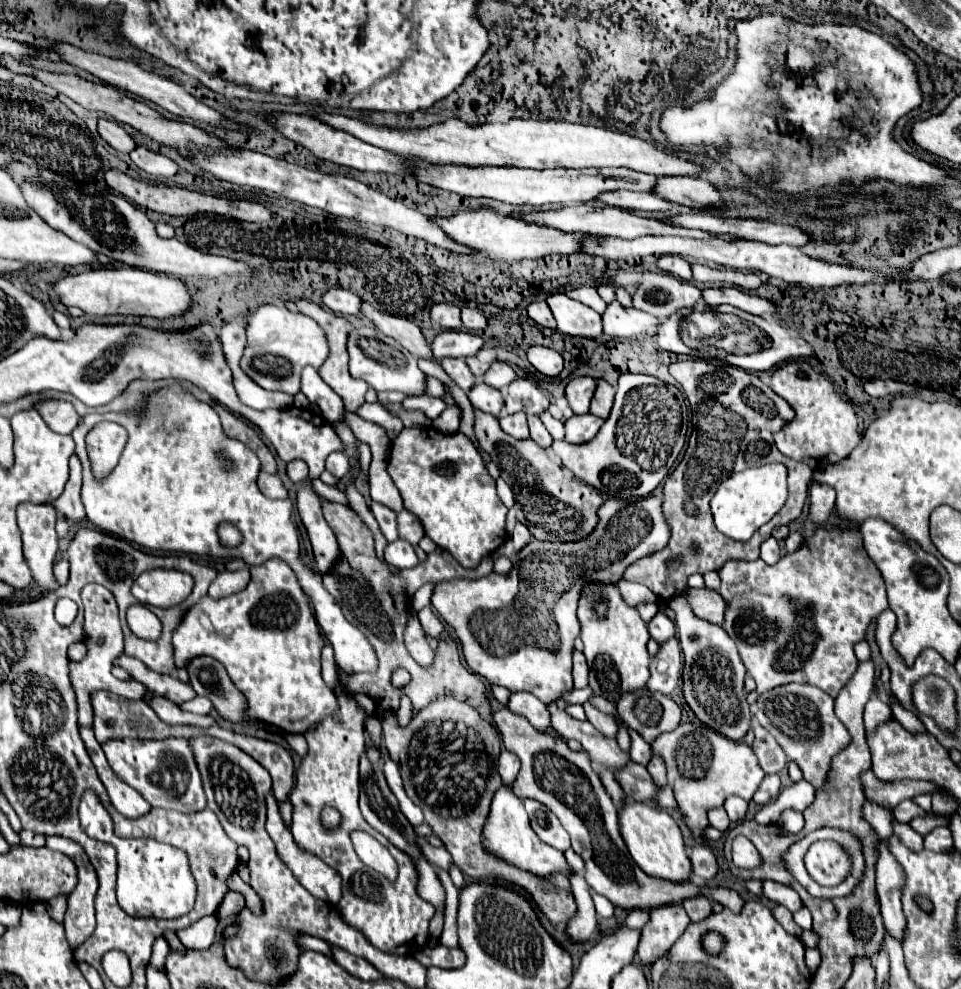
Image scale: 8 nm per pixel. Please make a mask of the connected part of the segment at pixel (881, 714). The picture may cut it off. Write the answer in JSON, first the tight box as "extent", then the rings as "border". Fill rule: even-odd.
{"extent":[864,697,892,731],"border":[[[872,697],[866,705],[866,711],[864,711],[864,725],[866,725],[866,731],[872,729],[872,725],[880,725],[882,721],[888,721],[892,717],[892,711],[888,709],[886,703],[882,703],[880,699]]]}

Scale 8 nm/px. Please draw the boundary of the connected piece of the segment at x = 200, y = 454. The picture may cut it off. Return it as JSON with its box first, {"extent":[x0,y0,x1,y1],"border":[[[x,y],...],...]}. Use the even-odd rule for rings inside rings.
{"extent":[72,387,378,675],"border":[[[168,387],[150,397],[148,413],[142,417],[136,413],[92,413],[80,419],[72,437],[76,441],[74,453],[82,463],[82,505],[96,529],[152,551],[240,557],[248,565],[262,565],[278,557],[292,565],[302,589],[310,597],[318,625],[334,647],[336,665],[350,675],[378,667],[372,645],[342,617],[334,597],[322,589],[322,577],[300,563],[292,501],[274,501],[260,493],[256,485],[260,473],[258,457],[242,441],[230,439],[222,431],[220,417],[210,405],[194,399],[182,387]],[[98,421],[114,421],[130,429],[120,463],[102,485],[94,485],[94,477],[90,477],[84,445],[88,429]],[[220,523],[232,523],[242,533],[240,545],[226,547],[220,543]]]}

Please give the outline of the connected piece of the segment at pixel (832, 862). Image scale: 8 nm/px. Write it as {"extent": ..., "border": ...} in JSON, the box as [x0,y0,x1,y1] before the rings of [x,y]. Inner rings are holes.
{"extent":[804,841,852,887],"border":[[[816,841],[806,857],[804,865],[808,875],[822,887],[840,885],[852,869],[850,853],[836,841]]]}

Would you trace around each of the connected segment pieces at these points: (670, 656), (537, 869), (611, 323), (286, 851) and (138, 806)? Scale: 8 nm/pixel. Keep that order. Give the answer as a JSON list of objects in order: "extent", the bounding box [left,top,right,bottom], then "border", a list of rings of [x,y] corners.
[{"extent":[646,639,684,695],"border":[[[670,639],[666,641],[666,645],[658,649],[656,657],[650,661],[650,679],[646,687],[650,691],[660,691],[664,695],[670,695],[680,685],[682,669],[684,661],[680,643],[678,639]]]},{"extent":[482,789,570,875],"border":[[[498,789],[498,793],[492,799],[490,805],[490,813],[488,819],[484,823],[482,829],[482,847],[486,849],[488,855],[506,861],[508,865],[534,873],[534,875],[550,875],[554,871],[570,871],[570,865],[564,859],[564,853],[558,849],[550,849],[550,845],[542,845],[542,841],[538,841],[536,833],[530,827],[530,821],[526,817],[526,811],[522,809],[522,799],[514,797],[512,789]]]},{"extent":[602,301,658,339],"border":[[[612,301],[602,313],[602,323],[604,323],[604,335],[624,339],[624,337],[636,337],[654,331],[658,319],[632,307],[626,309],[618,301]]]},{"extent":[266,793,342,903],"border":[[[272,793],[266,795],[266,807],[268,807],[268,821],[266,821],[266,831],[268,835],[272,837],[274,845],[276,845],[276,853],[278,857],[292,869],[294,877],[302,883],[302,887],[306,887],[310,893],[314,893],[314,897],[322,899],[322,901],[328,901],[328,903],[338,903],[340,901],[340,895],[342,895],[342,881],[338,877],[338,871],[334,871],[332,867],[328,867],[324,861],[320,861],[316,855],[308,853],[308,851],[302,851],[294,837],[292,837],[292,831],[286,827],[286,823],[282,821],[282,815],[278,811],[278,801]]]},{"extent":[86,741,150,819],"border":[[[96,741],[96,743],[92,743],[92,745],[86,745],[86,749],[88,749],[90,757],[92,757],[92,763],[94,763],[96,769],[98,769],[98,775],[100,775],[102,783],[104,783],[106,789],[108,789],[108,795],[110,795],[112,805],[114,805],[122,815],[126,815],[126,817],[130,817],[130,819],[146,815],[146,813],[150,811],[150,803],[148,803],[134,787],[126,785],[124,781],[120,781],[120,779],[112,773],[110,765],[108,765],[108,761],[106,761],[106,755],[104,755],[104,751],[102,751],[102,747],[100,747],[100,743]]]}]

